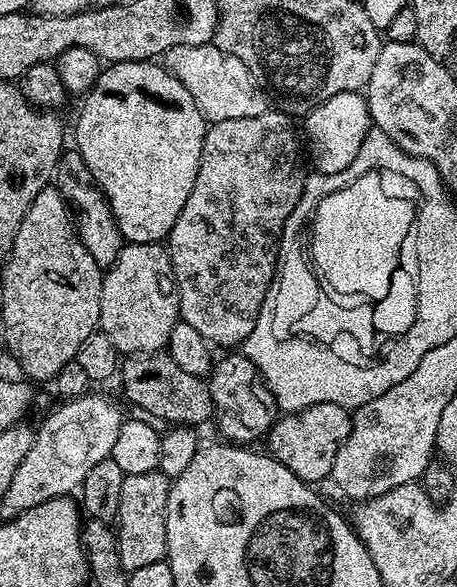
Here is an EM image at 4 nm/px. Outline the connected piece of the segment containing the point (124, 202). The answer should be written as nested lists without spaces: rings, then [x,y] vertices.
[[[135,60],[134,62],[122,62],[121,64],[108,64],[101,71],[96,85],[83,97],[84,105],[80,108],[80,117],[76,120],[76,144],[75,151],[86,158],[86,166],[90,170],[97,186],[104,191],[110,210],[118,222],[118,230],[122,230],[125,241],[129,244],[158,244],[170,234],[174,222],[178,222],[178,214],[182,214],[182,206],[186,206],[186,198],[190,198],[190,190],[194,190],[194,178],[198,178],[198,166],[202,158],[202,142],[206,131],[206,121],[194,98],[190,98],[190,90],[170,74],[163,63],[151,60]]]

